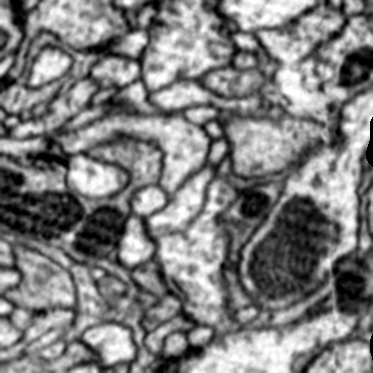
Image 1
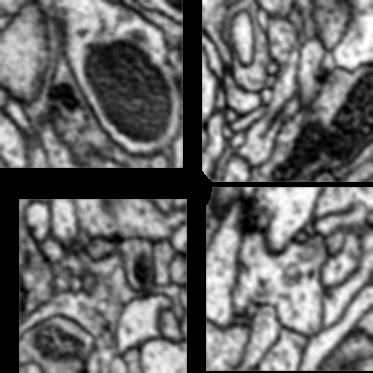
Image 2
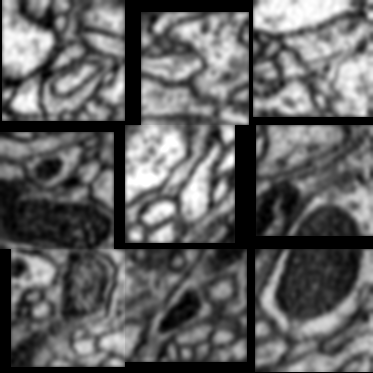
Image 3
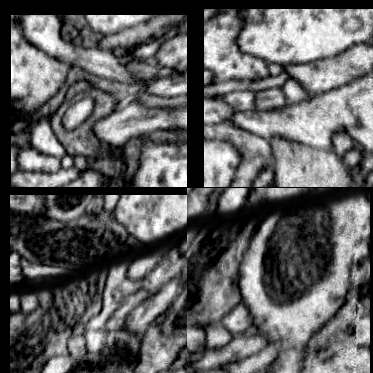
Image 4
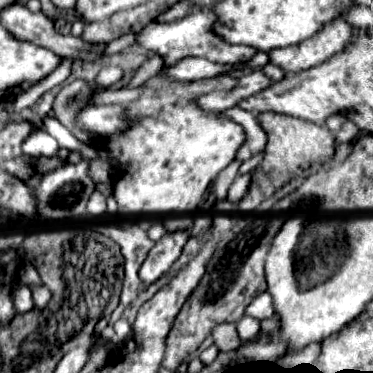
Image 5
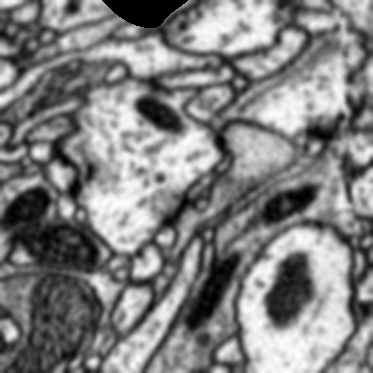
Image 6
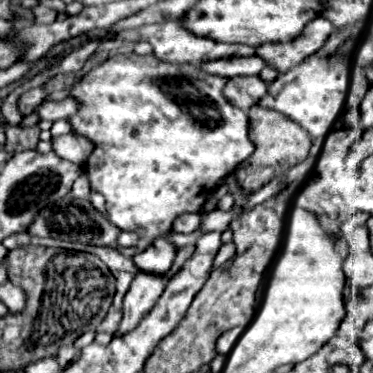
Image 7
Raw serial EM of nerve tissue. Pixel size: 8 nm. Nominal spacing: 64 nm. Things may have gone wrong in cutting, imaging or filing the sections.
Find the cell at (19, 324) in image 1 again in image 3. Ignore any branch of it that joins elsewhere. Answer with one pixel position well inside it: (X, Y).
(40, 310)

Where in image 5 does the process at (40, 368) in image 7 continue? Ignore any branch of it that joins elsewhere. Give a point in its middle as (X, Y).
(72, 364)

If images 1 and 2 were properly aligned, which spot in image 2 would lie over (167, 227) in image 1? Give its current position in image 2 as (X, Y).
(70, 210)

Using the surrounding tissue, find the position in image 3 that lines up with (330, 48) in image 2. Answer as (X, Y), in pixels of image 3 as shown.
(102, 167)

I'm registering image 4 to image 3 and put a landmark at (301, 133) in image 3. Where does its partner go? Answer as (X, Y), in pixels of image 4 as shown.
(316, 177)

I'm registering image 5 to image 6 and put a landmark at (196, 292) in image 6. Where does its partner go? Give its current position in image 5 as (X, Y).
(222, 251)

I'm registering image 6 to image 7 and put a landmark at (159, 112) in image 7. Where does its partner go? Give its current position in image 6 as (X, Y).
(133, 130)

